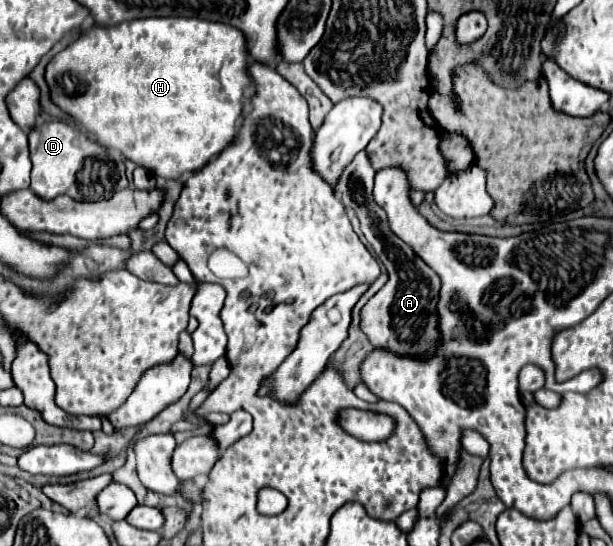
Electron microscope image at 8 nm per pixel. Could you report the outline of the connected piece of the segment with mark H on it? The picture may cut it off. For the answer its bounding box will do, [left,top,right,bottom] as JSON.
[46,16,250,180]

